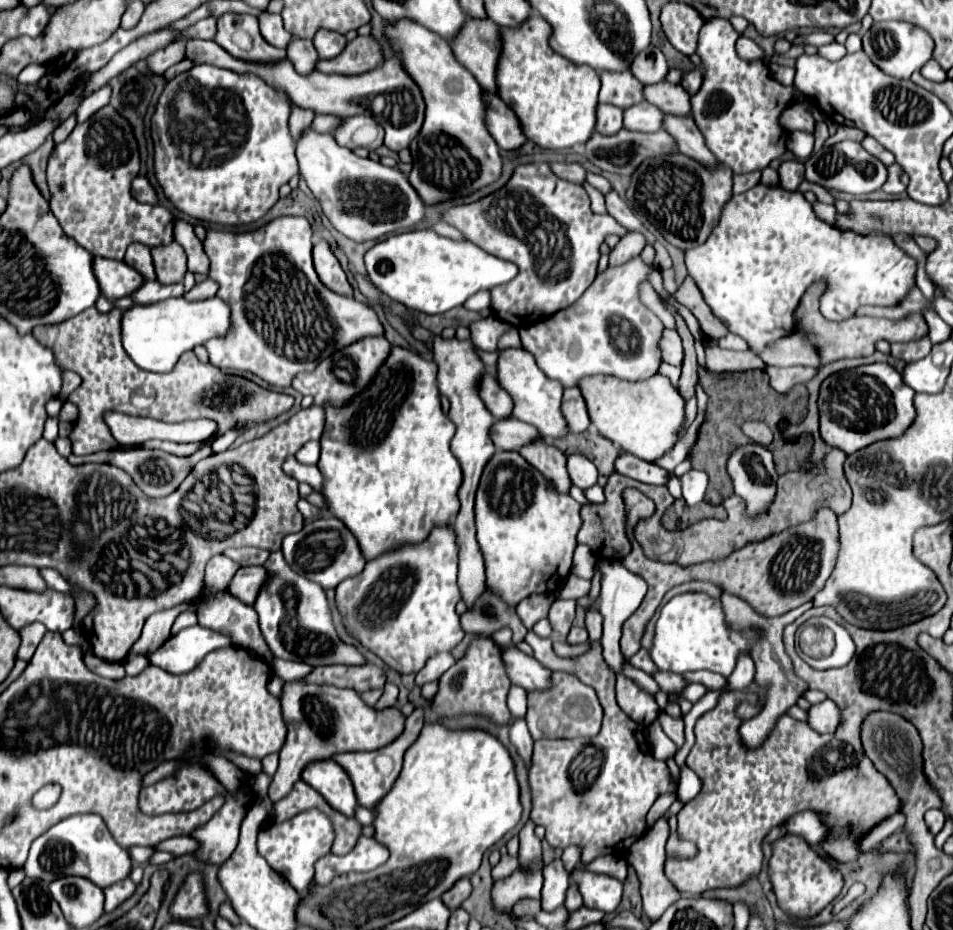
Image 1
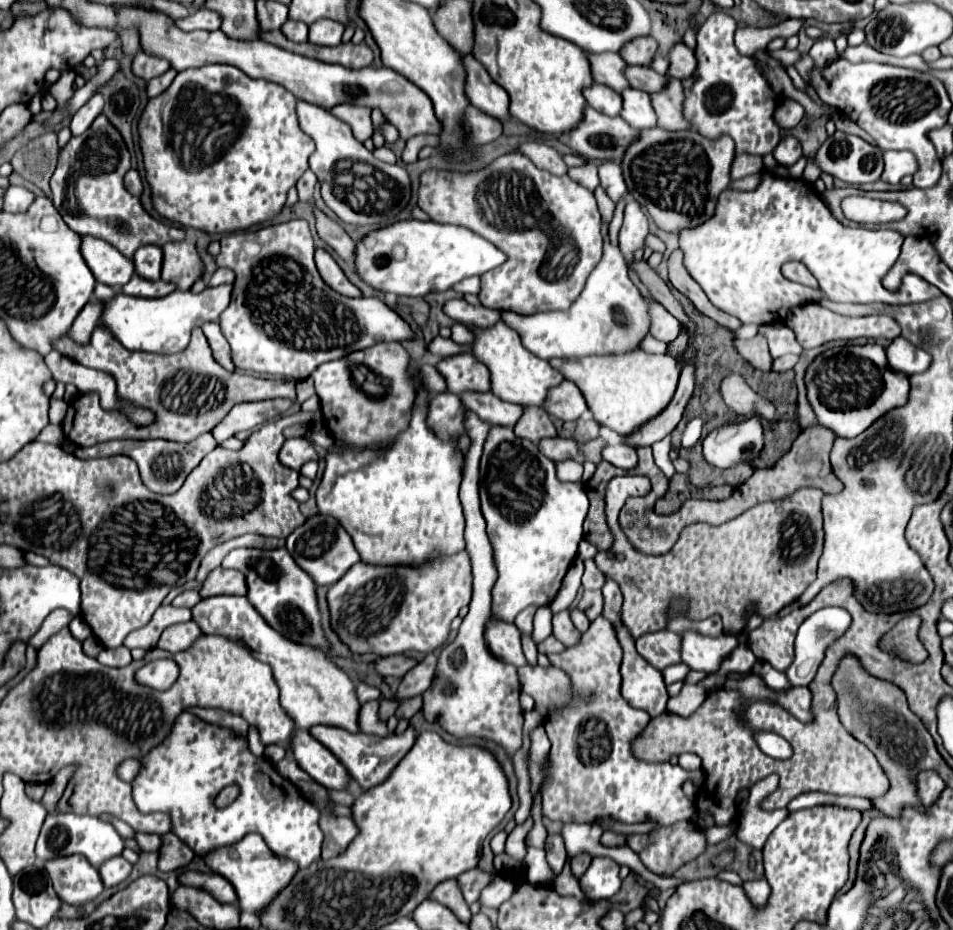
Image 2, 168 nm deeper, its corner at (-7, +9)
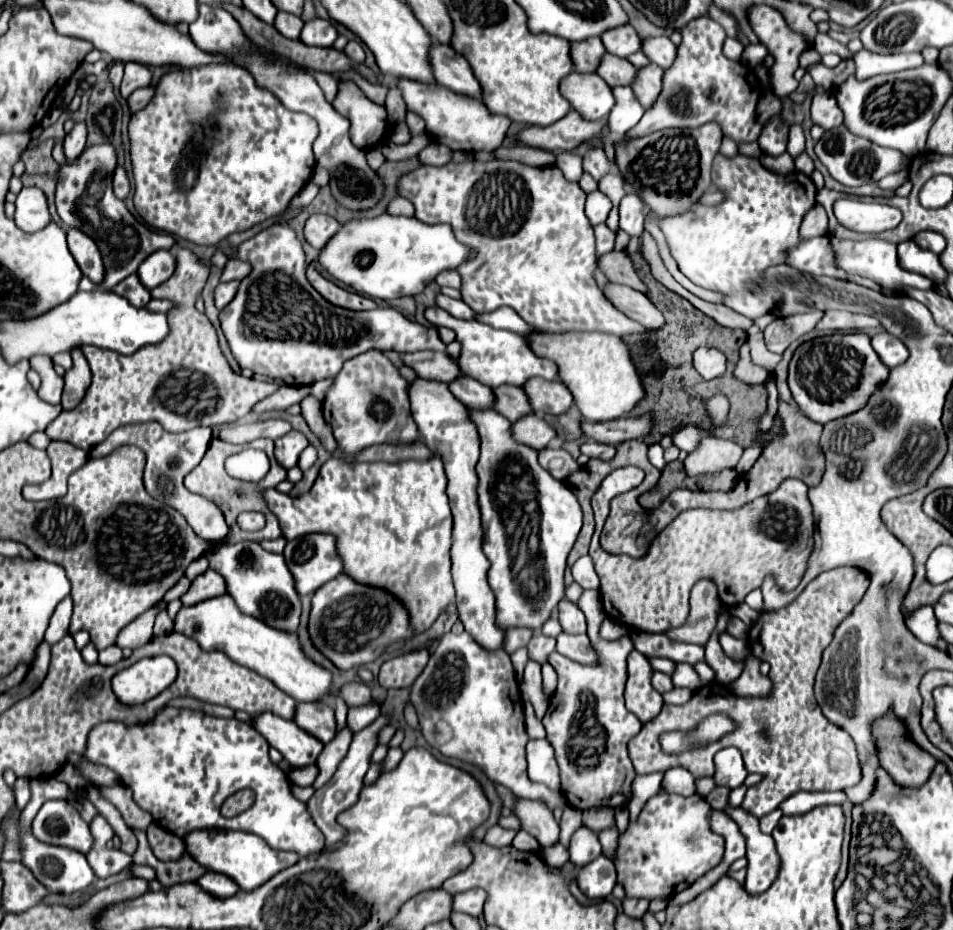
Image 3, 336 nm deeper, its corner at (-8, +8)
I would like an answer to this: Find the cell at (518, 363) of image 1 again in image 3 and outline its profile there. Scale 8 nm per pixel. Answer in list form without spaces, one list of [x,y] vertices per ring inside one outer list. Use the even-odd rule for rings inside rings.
[[[438,306],[428,308],[424,312],[424,316],[430,324],[446,326],[446,328],[452,328],[456,332],[456,340],[462,344],[462,352],[460,352],[460,358],[458,358],[462,372],[466,376],[490,386],[490,388],[498,388],[498,386],[504,386],[504,384],[522,388],[530,378],[536,378],[536,376],[546,378],[546,380],[558,378],[556,364],[552,360],[538,358],[532,352],[528,340],[522,340],[522,336],[514,336],[512,332],[506,332],[506,330],[494,330],[488,324],[482,324],[482,322],[454,318]]]

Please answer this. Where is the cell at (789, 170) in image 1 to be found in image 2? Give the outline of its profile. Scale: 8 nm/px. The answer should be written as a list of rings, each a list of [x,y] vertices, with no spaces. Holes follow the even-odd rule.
[[[787,135],[781,139],[781,143],[777,143],[777,147],[773,149],[773,157],[777,159],[779,165],[793,165],[799,157],[803,155],[799,141],[793,135]]]

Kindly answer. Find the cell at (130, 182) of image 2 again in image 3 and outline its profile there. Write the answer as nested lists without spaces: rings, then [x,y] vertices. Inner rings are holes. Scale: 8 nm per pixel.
[[[118,166],[116,172],[114,172],[114,194],[124,200],[128,196],[128,192],[130,192],[128,174],[126,174],[126,170],[122,166]]]

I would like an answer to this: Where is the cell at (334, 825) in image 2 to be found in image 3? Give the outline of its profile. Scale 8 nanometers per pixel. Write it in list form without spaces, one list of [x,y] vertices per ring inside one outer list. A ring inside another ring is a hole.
[[[380,714],[370,726],[366,726],[366,728],[360,730],[360,732],[356,732],[354,738],[352,738],[348,756],[340,762],[340,766],[338,766],[338,770],[334,772],[334,776],[330,778],[330,782],[326,782],[320,790],[316,790],[316,794],[314,794],[314,796],[310,798],[310,802],[308,802],[308,808],[310,808],[310,814],[312,814],[314,822],[316,822],[316,826],[318,826],[318,828],[322,830],[322,834],[326,836],[326,848],[332,848],[332,846],[336,846],[338,842],[342,842],[342,840],[346,838],[346,828],[338,824],[336,816],[338,816],[342,810],[350,808],[350,806],[358,800],[358,794],[360,794],[360,790],[362,790],[362,786],[364,786],[364,784],[362,784],[364,774],[366,774],[368,768],[370,768],[372,752],[374,752],[374,748],[378,746],[378,734],[380,734],[380,730],[382,730],[384,726],[388,726],[388,722],[390,722],[388,714]]]

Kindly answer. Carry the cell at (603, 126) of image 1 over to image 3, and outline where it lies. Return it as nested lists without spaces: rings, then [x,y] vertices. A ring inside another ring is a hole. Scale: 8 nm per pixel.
[[[572,72],[562,80],[562,96],[566,96],[574,110],[582,112],[588,120],[600,120],[608,116],[614,108],[614,94],[612,88],[598,76],[582,76]]]

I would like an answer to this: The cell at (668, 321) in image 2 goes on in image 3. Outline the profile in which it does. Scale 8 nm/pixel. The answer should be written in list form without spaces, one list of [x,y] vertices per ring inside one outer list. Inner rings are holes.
[[[610,284],[610,288],[606,288],[606,296],[620,312],[640,322],[648,330],[660,330],[666,324],[662,312],[642,292],[634,292],[628,286]]]

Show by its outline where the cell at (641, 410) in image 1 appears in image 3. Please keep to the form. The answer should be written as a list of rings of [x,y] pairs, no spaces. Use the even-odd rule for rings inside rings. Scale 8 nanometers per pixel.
[[[562,332],[536,336],[530,340],[530,346],[538,356],[550,358],[558,364],[558,378],[562,378],[570,392],[574,392],[576,406],[590,422],[610,422],[624,418],[646,396],[642,376],[630,356],[630,350],[624,340],[618,340],[618,336],[602,332]]]

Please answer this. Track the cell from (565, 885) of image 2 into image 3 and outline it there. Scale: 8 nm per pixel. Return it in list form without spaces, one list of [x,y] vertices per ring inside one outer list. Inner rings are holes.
[[[556,844],[554,848],[542,848],[542,852],[546,852],[546,860],[554,868],[562,868],[568,862],[568,850],[562,844]]]

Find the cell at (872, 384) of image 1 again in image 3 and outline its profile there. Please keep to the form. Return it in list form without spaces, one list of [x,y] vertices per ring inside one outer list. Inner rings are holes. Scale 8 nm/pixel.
[[[828,334],[804,342],[796,350],[788,368],[788,386],[794,400],[810,420],[828,424],[862,410],[870,396],[886,384],[888,376],[890,368],[878,358],[866,334]]]

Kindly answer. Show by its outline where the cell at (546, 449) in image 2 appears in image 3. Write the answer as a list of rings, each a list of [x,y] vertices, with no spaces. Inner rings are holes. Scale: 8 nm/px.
[[[540,416],[522,418],[512,426],[514,426],[514,436],[518,436],[518,440],[530,444],[536,450],[544,450],[548,442],[556,438],[556,432]]]

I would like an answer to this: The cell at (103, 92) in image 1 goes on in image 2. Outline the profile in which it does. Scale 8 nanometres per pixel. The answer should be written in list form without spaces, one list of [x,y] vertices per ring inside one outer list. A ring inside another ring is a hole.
[[[97,93],[93,99],[89,99],[89,103],[85,103],[85,105],[73,115],[71,125],[69,125],[71,135],[73,135],[73,137],[83,135],[83,133],[89,129],[89,125],[93,123],[93,119],[101,113],[101,109],[103,109],[103,97]]]

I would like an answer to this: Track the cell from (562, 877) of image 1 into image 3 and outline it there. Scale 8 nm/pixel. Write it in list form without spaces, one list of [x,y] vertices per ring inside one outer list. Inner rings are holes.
[[[520,800],[516,806],[516,816],[522,820],[522,830],[530,828],[530,834],[542,848],[558,844],[560,826],[544,804],[538,804],[536,800]]]

